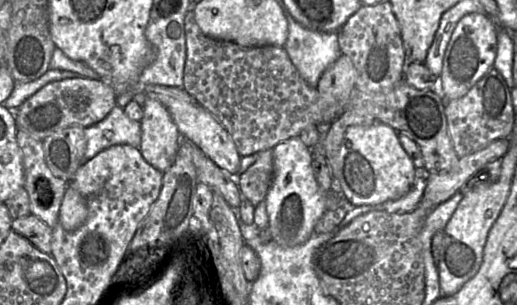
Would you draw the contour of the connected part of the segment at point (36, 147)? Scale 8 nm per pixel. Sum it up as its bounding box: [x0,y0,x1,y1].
[16,130,68,229]

